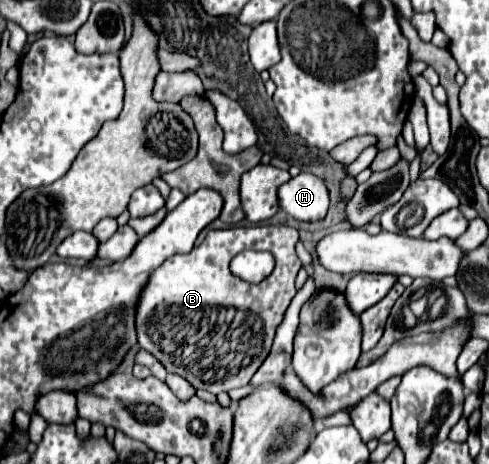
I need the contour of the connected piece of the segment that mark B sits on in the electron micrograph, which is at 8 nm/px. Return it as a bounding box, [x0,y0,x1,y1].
[136,226,300,394]

